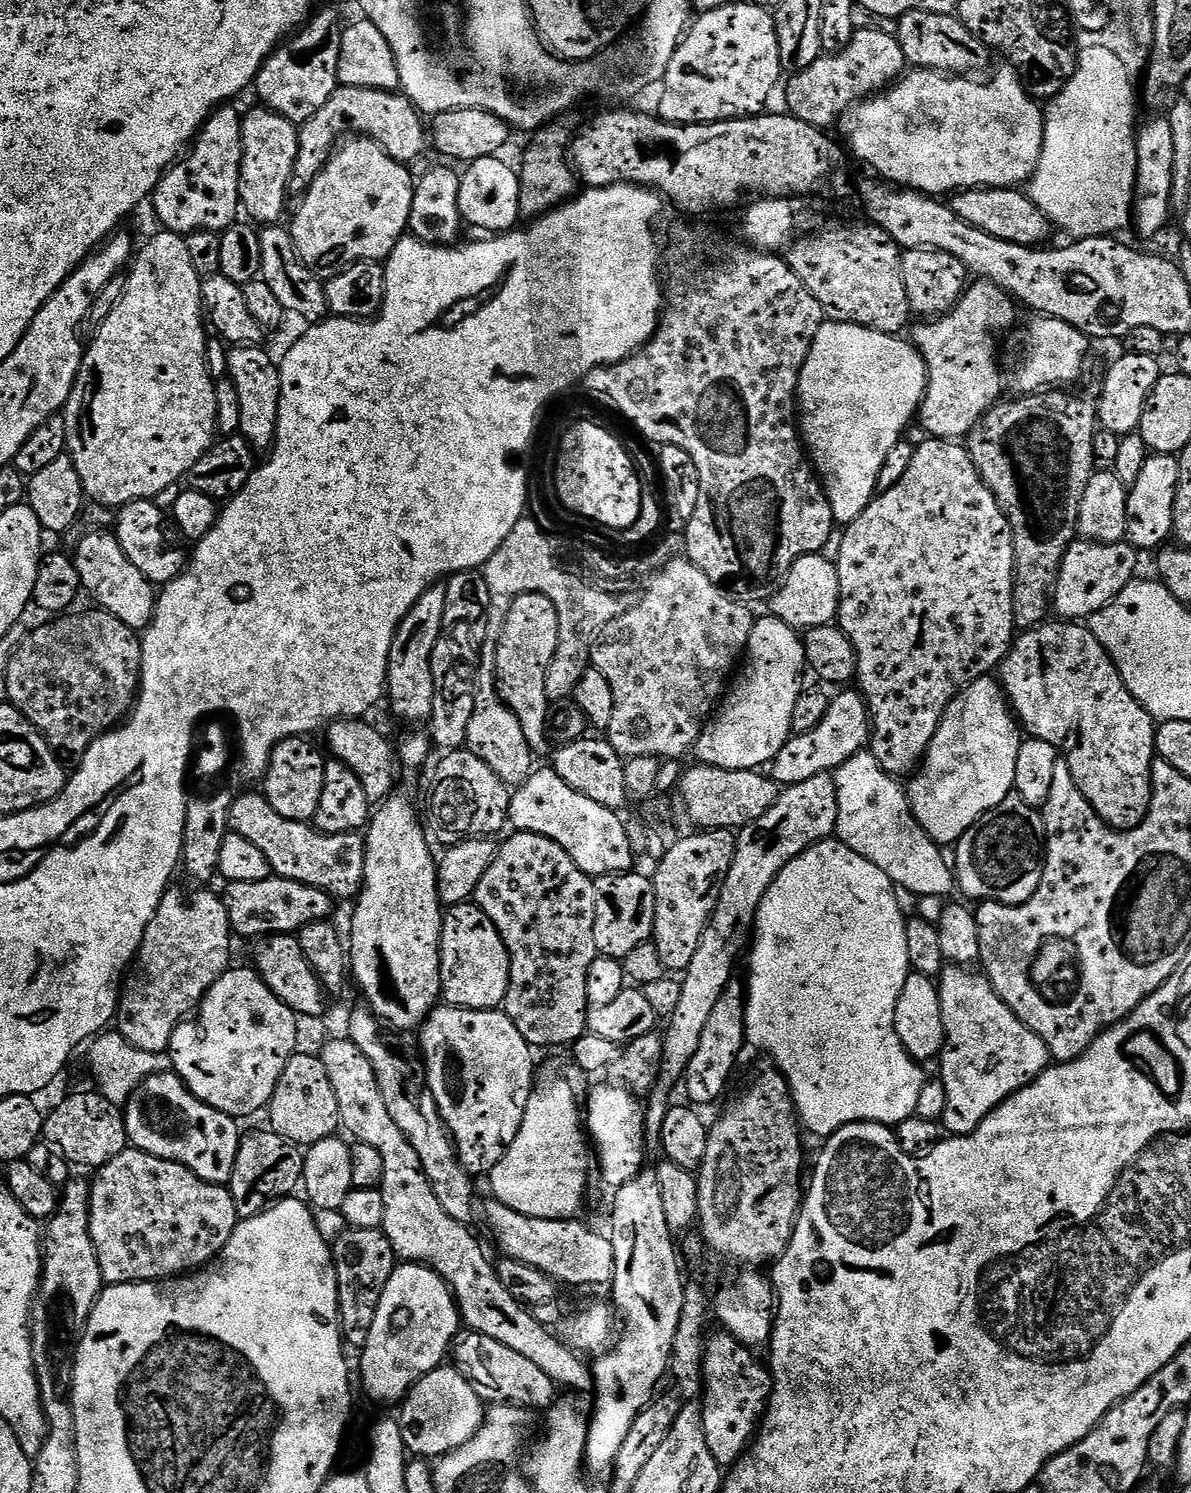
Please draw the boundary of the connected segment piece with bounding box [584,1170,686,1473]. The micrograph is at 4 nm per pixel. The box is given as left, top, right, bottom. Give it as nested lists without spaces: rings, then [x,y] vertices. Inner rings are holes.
[[[655,1171],[639,1172],[615,1189],[613,1196],[616,1197],[612,1200],[610,1239],[614,1250],[614,1274],[610,1300],[619,1319],[620,1316],[624,1319],[624,1333],[621,1336],[619,1333],[615,1343],[595,1357],[596,1365],[593,1363],[590,1368],[596,1409],[592,1416],[590,1412],[584,1447],[584,1462],[589,1473],[607,1473],[611,1469],[626,1434],[630,1434],[630,1426],[634,1426],[634,1418],[654,1399],[662,1381],[669,1375],[686,1287],[680,1273],[682,1256],[677,1241],[676,1244],[672,1241],[674,1230],[666,1222],[662,1186],[658,1186]]]

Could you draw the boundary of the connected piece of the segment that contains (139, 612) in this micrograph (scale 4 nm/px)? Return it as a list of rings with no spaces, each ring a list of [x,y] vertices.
[[[115,531],[86,533],[74,551],[74,559],[81,589],[89,592],[103,611],[114,614],[114,618],[126,622],[131,628],[143,630],[148,627],[156,612],[157,589],[144,577],[142,570],[126,558]]]

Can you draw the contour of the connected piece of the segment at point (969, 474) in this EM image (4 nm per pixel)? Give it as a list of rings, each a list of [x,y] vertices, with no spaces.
[[[924,438],[921,444],[917,443],[915,445],[915,450],[916,453],[914,454],[914,458],[910,458],[910,470],[906,470],[906,474],[902,474],[902,482],[890,486],[890,490],[880,492],[879,495],[872,499],[870,506],[866,506],[866,510],[862,510],[862,514],[857,520],[843,529],[844,537],[840,540],[840,553],[834,556],[834,563],[838,570],[838,578],[840,579],[840,615],[838,617],[838,627],[850,638],[852,649],[856,652],[856,674],[854,680],[855,683],[860,683],[860,685],[858,685],[859,691],[864,697],[865,704],[868,705],[868,714],[872,725],[870,751],[880,764],[881,770],[895,778],[902,777],[901,775],[903,772],[912,774],[917,771],[918,765],[924,759],[924,755],[928,753],[928,747],[934,738],[934,734],[938,730],[940,719],[943,718],[944,712],[950,706],[952,699],[954,699],[963,688],[967,688],[968,685],[980,679],[981,676],[995,673],[997,669],[999,669],[1000,665],[1004,662],[1005,656],[1008,655],[1008,649],[1011,648],[1014,643],[1014,633],[1017,631],[1016,619],[1012,613],[1012,590],[1016,587],[1016,551],[1014,550],[1012,527],[1006,518],[1006,514],[1000,509],[1000,503],[998,503],[996,496],[988,489],[986,482],[978,474],[978,470],[970,458],[967,447],[965,447],[963,443],[957,442],[956,440]]]

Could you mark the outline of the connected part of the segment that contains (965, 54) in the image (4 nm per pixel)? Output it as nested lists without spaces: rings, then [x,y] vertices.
[[[907,12],[899,17],[896,26],[896,41],[902,46],[905,61],[913,69],[945,74],[976,74],[979,68],[988,64],[988,47],[977,36],[970,34],[970,30],[966,30],[966,26],[955,15]]]

